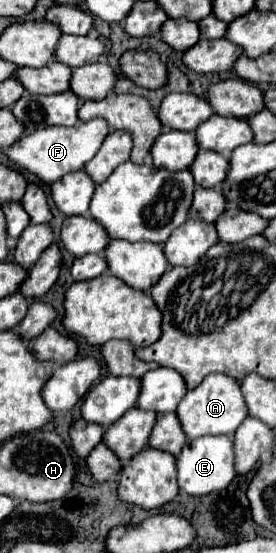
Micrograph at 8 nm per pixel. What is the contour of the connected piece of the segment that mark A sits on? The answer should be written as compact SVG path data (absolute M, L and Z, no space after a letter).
M208 375L196 389L188 391L176 409L182 429L188 439L196 439L202 435L232 435L238 425L248 417L248 407L240 389L240 383L228 375Z

